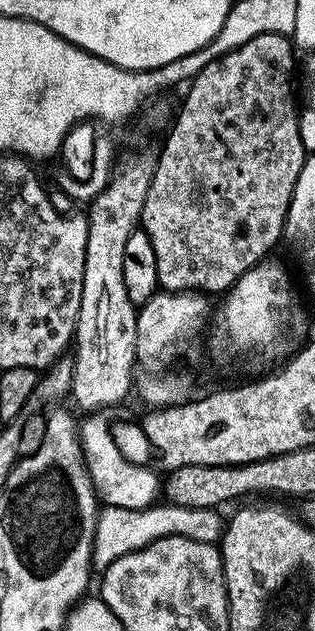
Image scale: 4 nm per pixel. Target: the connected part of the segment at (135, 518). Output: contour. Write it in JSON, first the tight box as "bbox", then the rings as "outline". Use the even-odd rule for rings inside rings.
{"bbox":[91,503,225,571],"outline":[[[156,503],[146,509],[126,509],[103,505],[99,510],[91,568],[102,571],[109,567],[121,555],[129,555],[149,543],[169,535],[181,535],[198,541],[218,542],[223,536],[225,517],[219,509],[202,509],[201,507],[181,507],[170,503]]]}

